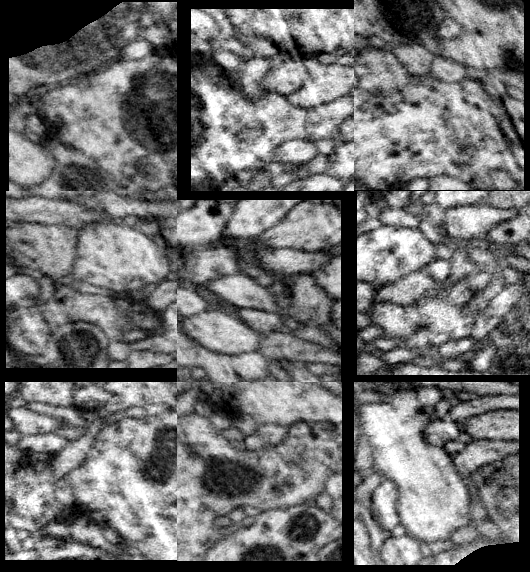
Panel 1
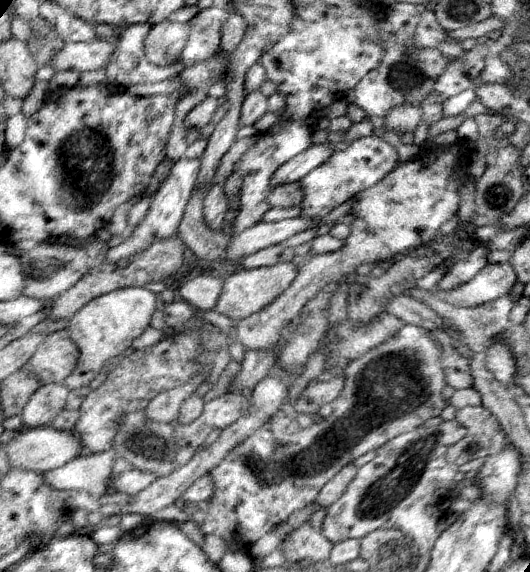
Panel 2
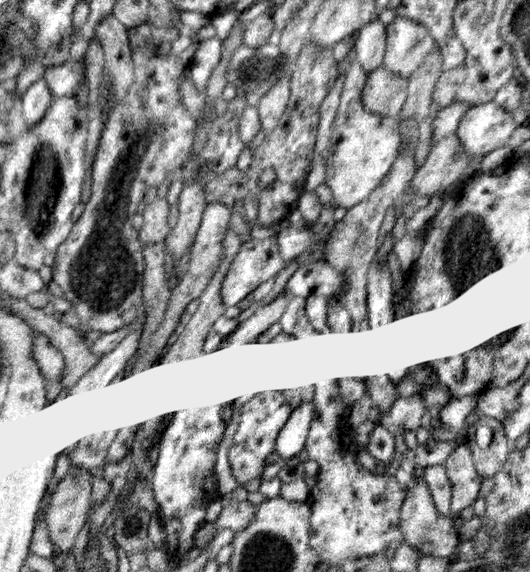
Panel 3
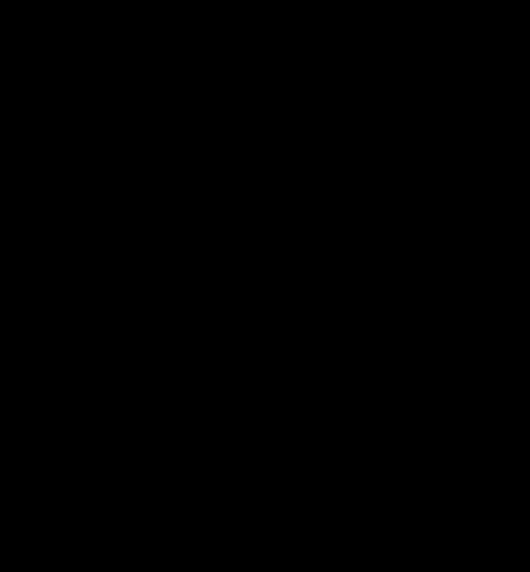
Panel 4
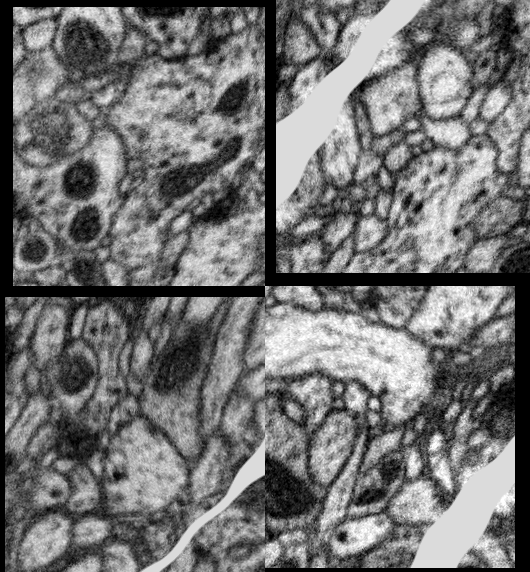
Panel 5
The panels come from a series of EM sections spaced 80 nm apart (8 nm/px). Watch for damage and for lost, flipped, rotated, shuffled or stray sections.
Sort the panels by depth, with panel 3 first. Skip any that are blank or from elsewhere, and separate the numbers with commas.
3, 2, 1, 5

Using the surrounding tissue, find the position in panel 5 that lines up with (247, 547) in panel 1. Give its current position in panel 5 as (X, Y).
(103, 166)

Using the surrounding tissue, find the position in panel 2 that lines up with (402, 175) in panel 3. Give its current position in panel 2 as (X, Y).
(95, 282)

